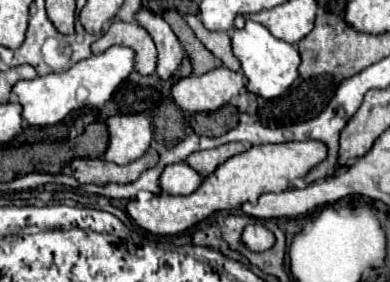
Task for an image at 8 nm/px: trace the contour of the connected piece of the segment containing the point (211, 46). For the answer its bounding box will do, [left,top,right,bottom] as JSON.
[185,16,239,70]

